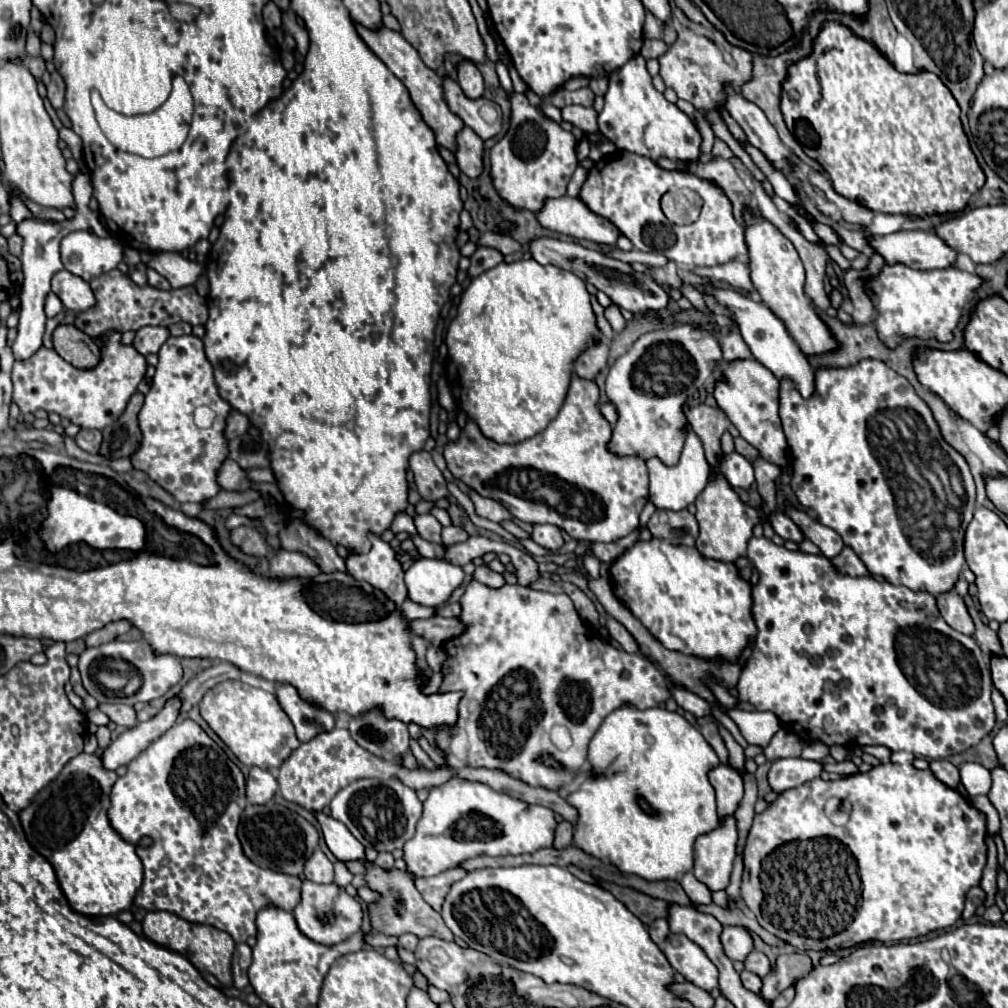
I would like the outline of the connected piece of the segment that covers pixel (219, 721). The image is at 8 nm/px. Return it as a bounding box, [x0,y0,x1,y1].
[199,681,299,769]

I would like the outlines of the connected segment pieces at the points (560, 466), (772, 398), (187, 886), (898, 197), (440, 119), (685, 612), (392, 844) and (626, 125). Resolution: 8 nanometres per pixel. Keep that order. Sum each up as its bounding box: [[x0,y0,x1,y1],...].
[[445,377,649,541],[713,361,789,465],[109,719,301,943],[781,23,985,217],[357,25,463,151],[609,537,757,663],[331,779,423,853],[599,55,701,161]]

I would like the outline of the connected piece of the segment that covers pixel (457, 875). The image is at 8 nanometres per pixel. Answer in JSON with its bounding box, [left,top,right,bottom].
[415,869,467,911]

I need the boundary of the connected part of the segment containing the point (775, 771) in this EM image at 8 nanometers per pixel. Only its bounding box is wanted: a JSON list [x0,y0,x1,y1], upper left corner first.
[769,757,823,793]

